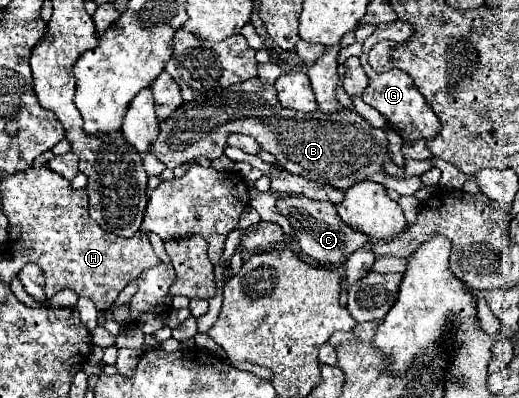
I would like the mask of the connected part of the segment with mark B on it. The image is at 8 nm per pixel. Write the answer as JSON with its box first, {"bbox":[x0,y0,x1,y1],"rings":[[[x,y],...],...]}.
{"bbox":[150,78,388,190],"rings":[[[250,78],[216,96],[192,100],[176,108],[176,114],[160,122],[160,134],[152,142],[150,152],[168,168],[176,168],[200,156],[214,160],[214,144],[226,146],[226,138],[236,132],[256,138],[262,150],[270,152],[286,172],[320,184],[338,186],[340,190],[348,190],[366,176],[380,172],[384,168],[384,158],[388,158],[386,132],[372,128],[356,112],[344,108],[336,118],[328,118],[328,114],[318,114],[318,118],[314,118],[312,114],[280,108],[276,102],[276,88],[262,84],[258,78]]]}

